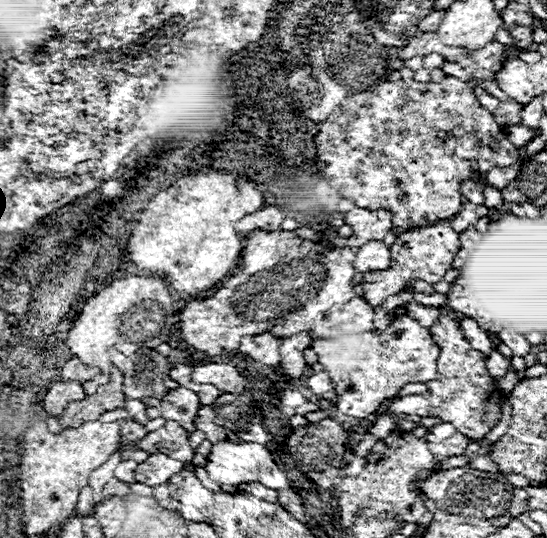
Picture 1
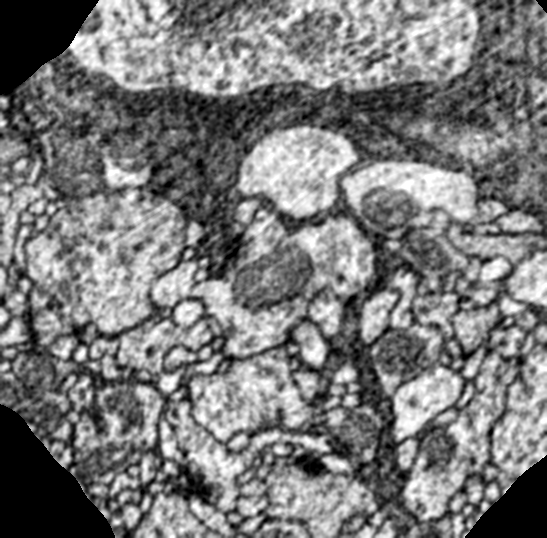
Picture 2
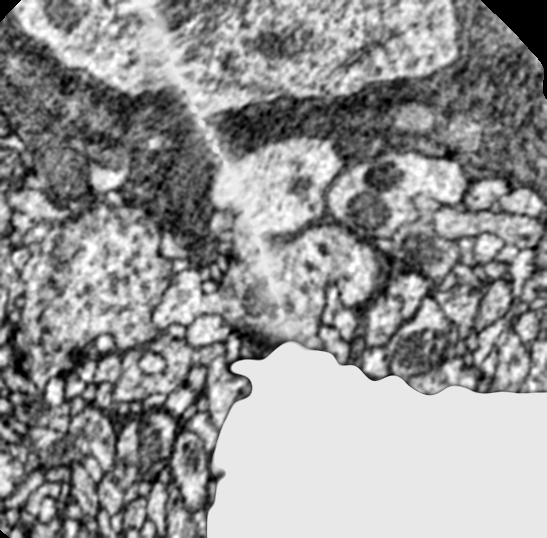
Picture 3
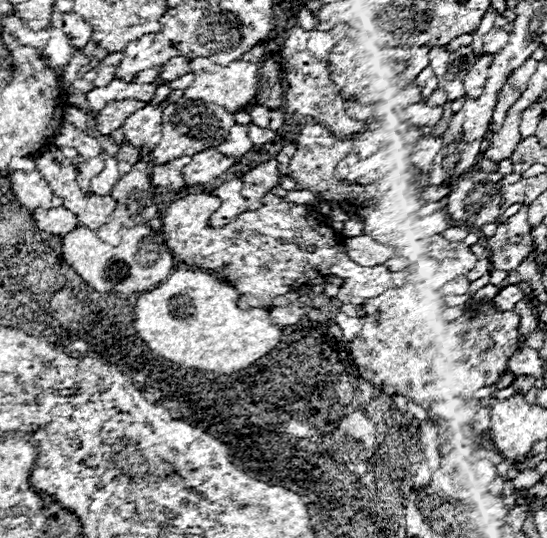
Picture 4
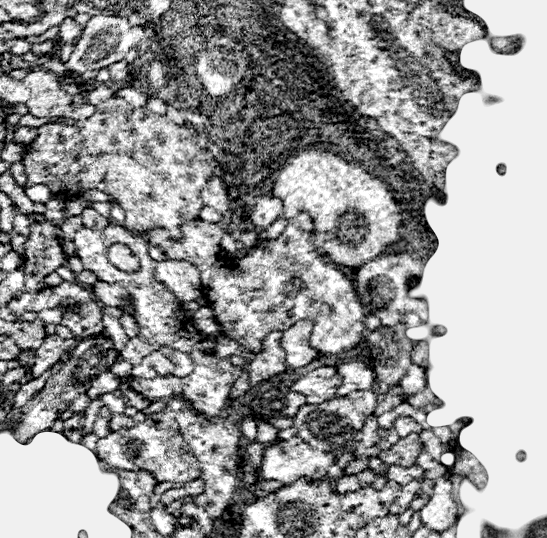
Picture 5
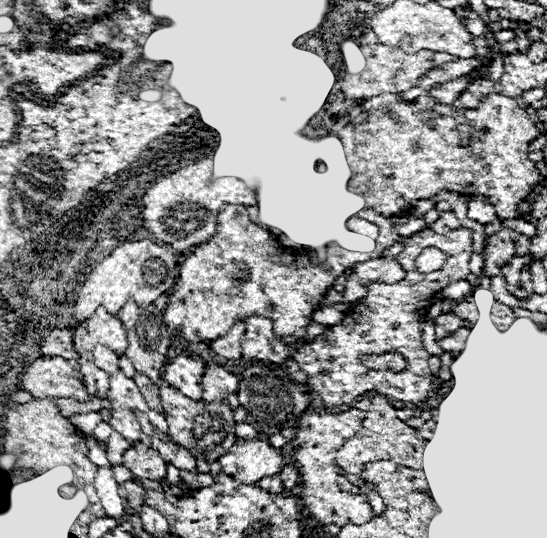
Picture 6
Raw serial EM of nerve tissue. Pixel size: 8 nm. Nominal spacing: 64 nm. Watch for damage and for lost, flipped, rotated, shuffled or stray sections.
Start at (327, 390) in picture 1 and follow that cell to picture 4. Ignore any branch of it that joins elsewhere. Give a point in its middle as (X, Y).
(283, 157)

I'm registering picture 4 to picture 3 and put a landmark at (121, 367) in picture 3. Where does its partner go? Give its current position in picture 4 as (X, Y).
(447, 280)

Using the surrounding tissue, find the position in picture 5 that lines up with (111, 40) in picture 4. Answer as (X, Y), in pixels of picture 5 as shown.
(396, 524)

